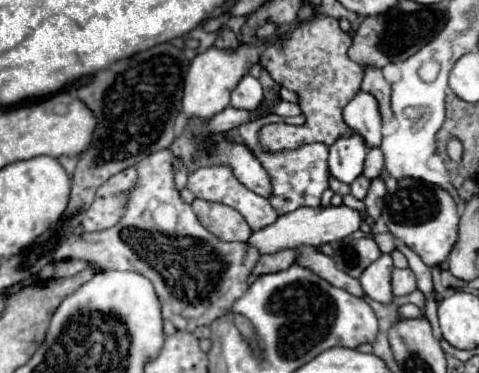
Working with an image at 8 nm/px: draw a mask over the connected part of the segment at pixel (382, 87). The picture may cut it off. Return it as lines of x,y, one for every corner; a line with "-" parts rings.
362,66
364,68
364,82
362,82
362,90
374,94
374,98
378,98
380,104
380,112
382,116
390,116
390,84
384,80
382,70
376,66

